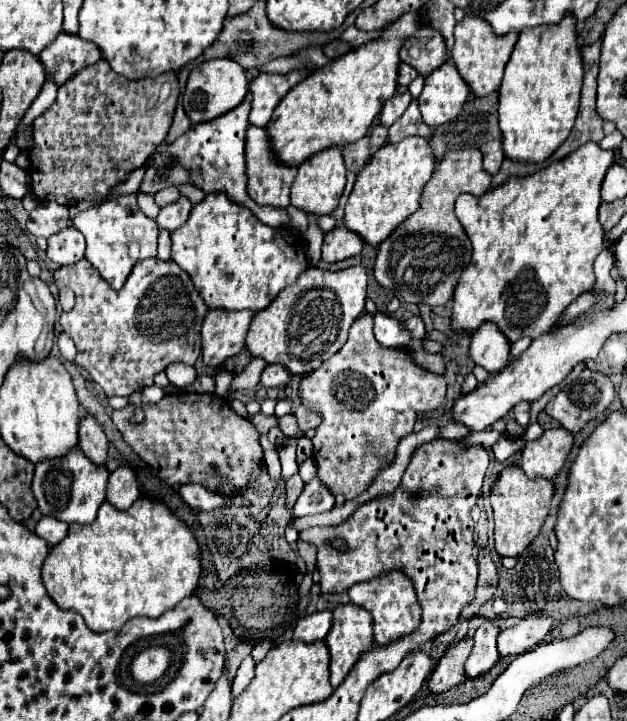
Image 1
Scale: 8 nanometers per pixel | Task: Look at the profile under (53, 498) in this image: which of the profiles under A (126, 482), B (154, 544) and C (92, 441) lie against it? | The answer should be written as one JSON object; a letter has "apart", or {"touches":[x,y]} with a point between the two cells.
{"A":{"touches":[106,486]},"B":{"touches":[93,520]},"C":{"touches":[89,457]}}

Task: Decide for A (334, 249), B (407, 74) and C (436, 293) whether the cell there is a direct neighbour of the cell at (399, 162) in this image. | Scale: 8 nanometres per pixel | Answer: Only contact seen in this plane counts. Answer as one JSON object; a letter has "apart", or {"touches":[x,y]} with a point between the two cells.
{"A":{"touches":[355,232]},"B":"apart","C":{"touches":[416,209]}}

